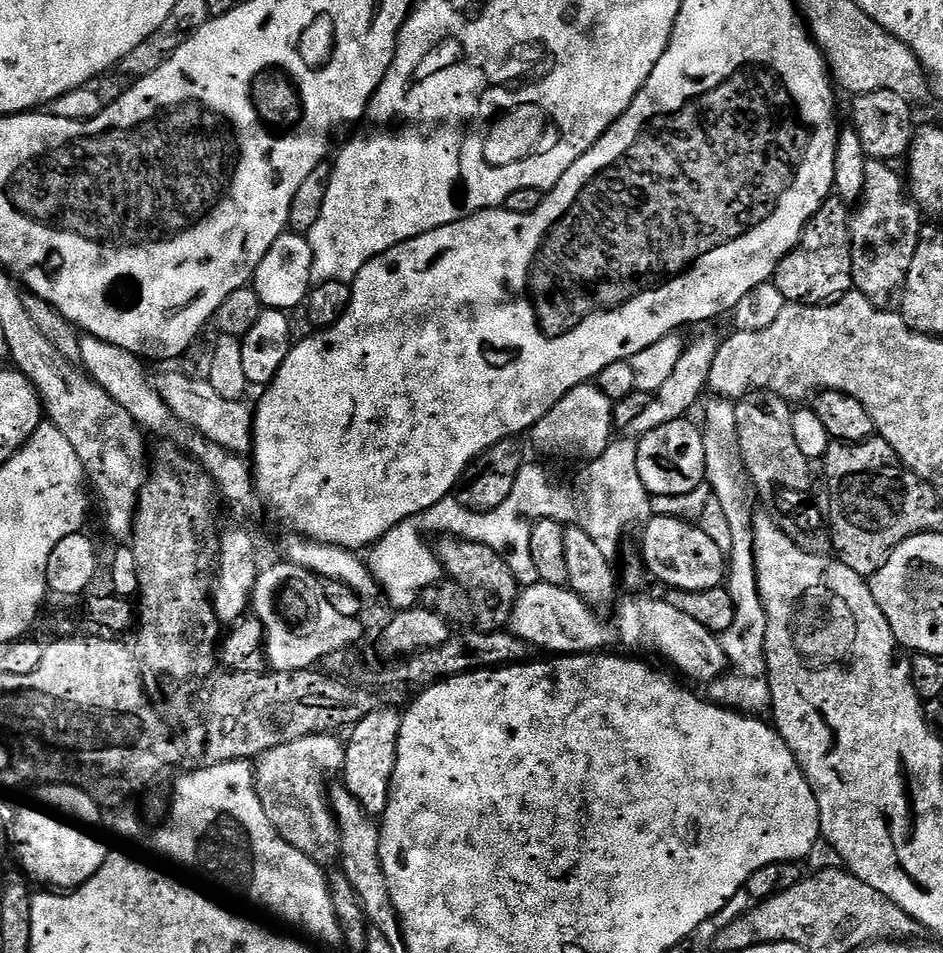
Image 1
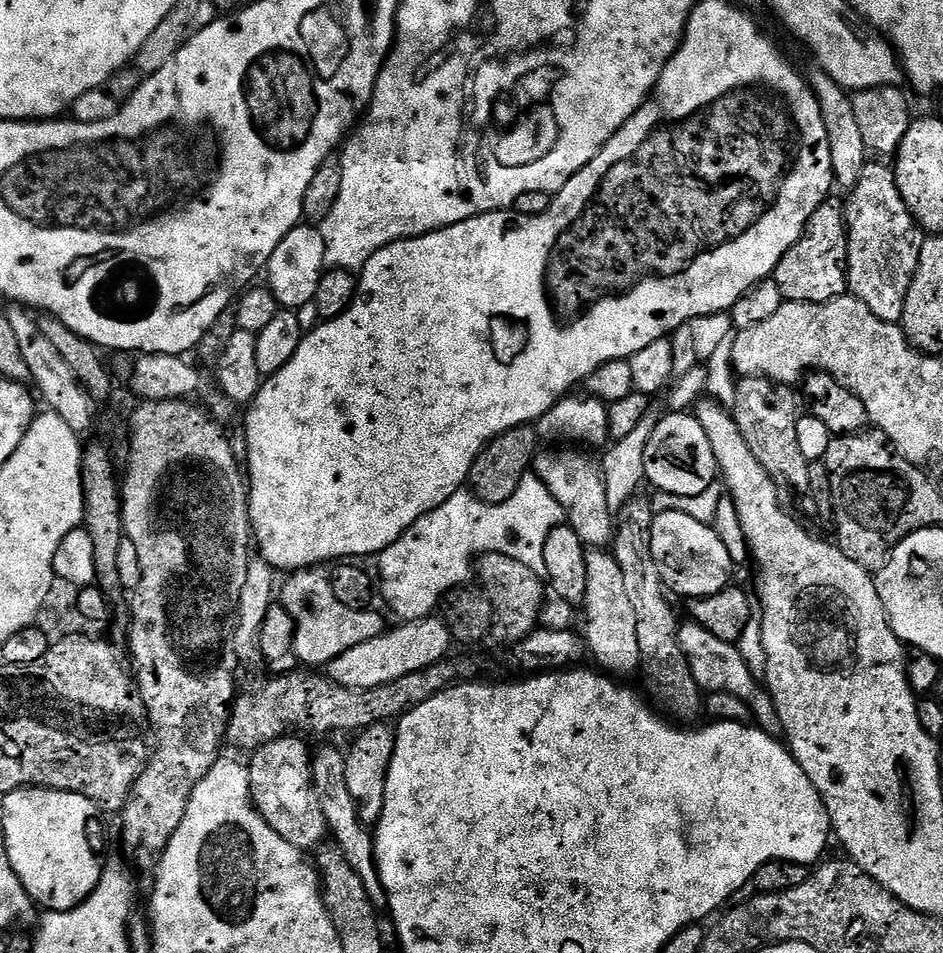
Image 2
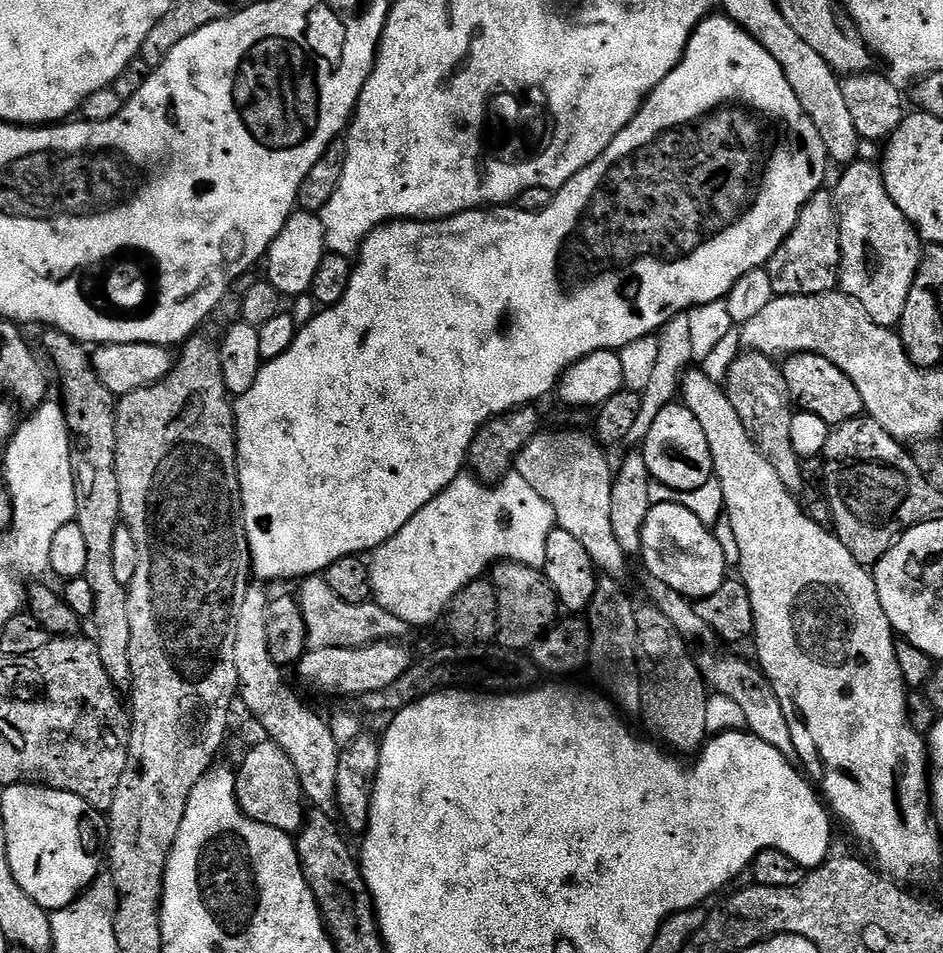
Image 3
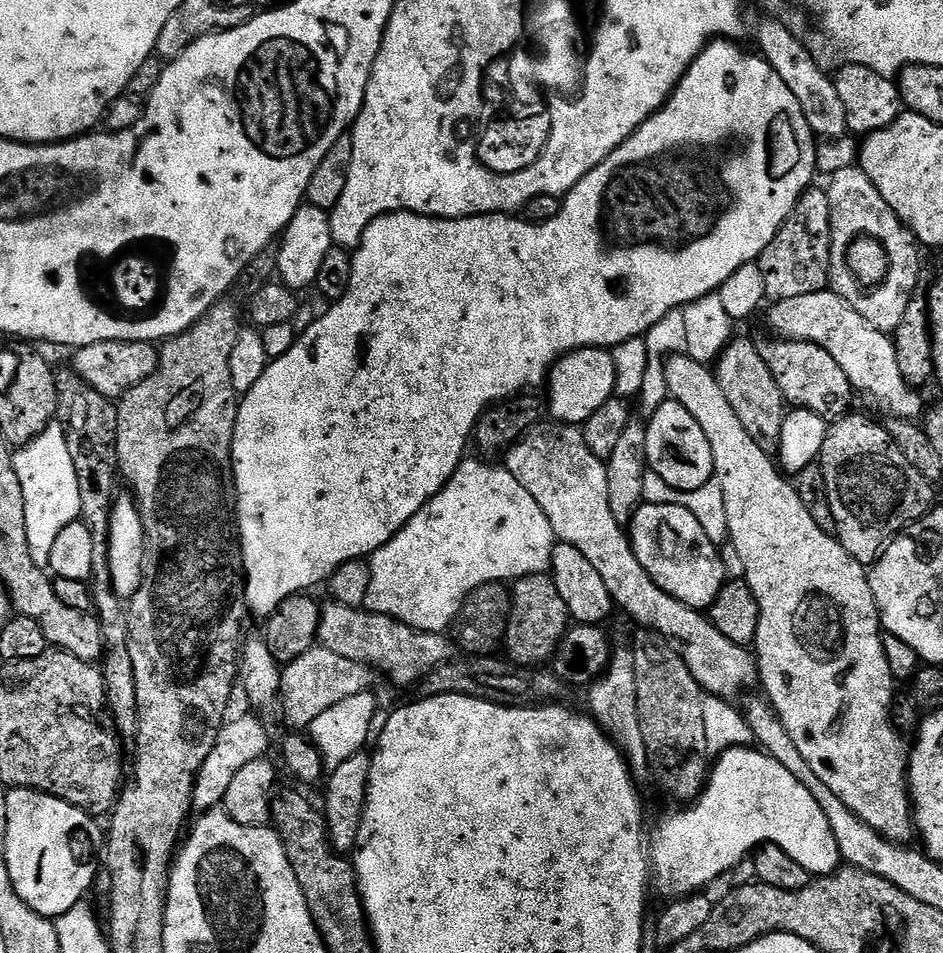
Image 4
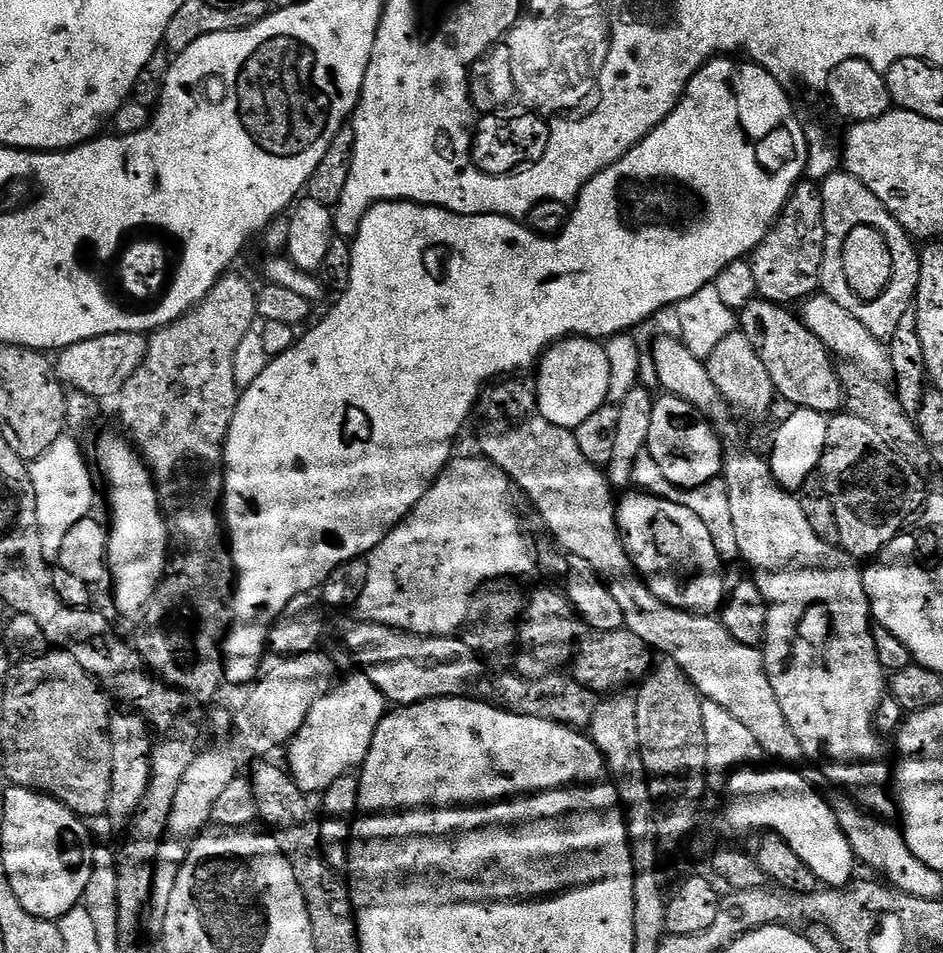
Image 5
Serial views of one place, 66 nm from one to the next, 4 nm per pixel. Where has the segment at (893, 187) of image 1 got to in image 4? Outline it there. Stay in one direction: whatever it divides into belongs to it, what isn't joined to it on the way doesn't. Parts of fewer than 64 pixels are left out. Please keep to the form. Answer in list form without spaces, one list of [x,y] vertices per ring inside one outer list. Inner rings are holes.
[[[858,166],[852,168],[840,168],[832,176],[832,181],[826,184],[828,201],[830,202],[830,226],[832,227],[832,261],[830,262],[831,291],[838,293],[847,304],[854,306],[870,326],[878,330],[892,334],[895,333],[898,322],[902,322],[902,317],[906,315],[906,306],[917,295],[916,283],[920,280],[920,252],[918,241],[908,227],[886,206],[886,198],[878,194],[878,186],[870,182],[870,178]],[[856,230],[868,230],[876,234],[880,240],[886,242],[892,266],[894,270],[890,272],[890,278],[886,286],[880,290],[880,304],[878,302],[864,302],[854,286],[854,280],[844,268],[842,252],[846,242]],[[917,248],[917,249],[916,249]],[[920,251],[920,252],[919,252]]]

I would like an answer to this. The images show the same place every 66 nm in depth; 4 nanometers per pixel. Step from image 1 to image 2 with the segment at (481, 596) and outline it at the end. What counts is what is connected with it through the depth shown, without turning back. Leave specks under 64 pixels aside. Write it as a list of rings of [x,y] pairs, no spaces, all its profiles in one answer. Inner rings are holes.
[[[501,552],[484,553],[478,560],[478,572],[479,568],[478,584],[488,595],[488,601],[492,607],[492,632],[502,643],[509,646],[515,645],[536,631],[541,623],[542,609],[546,603],[545,581],[538,575],[535,567],[522,566],[522,562]]]

